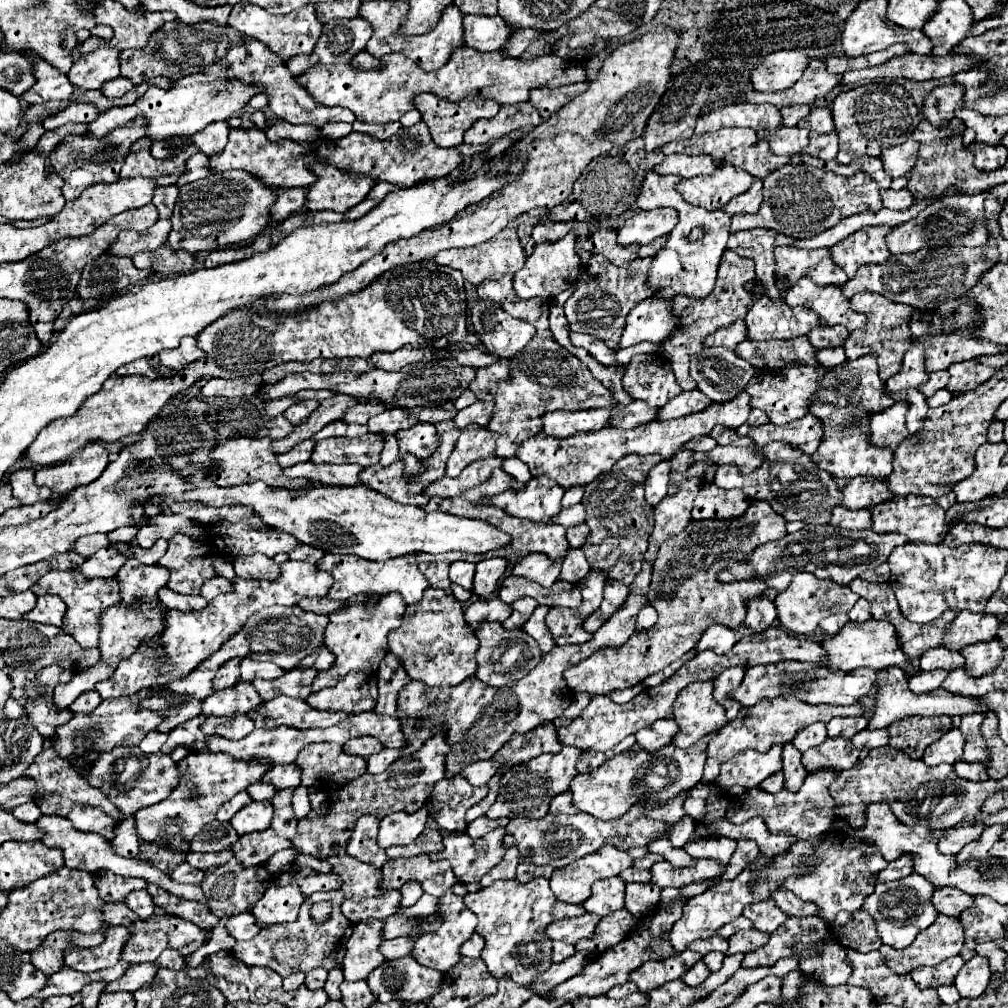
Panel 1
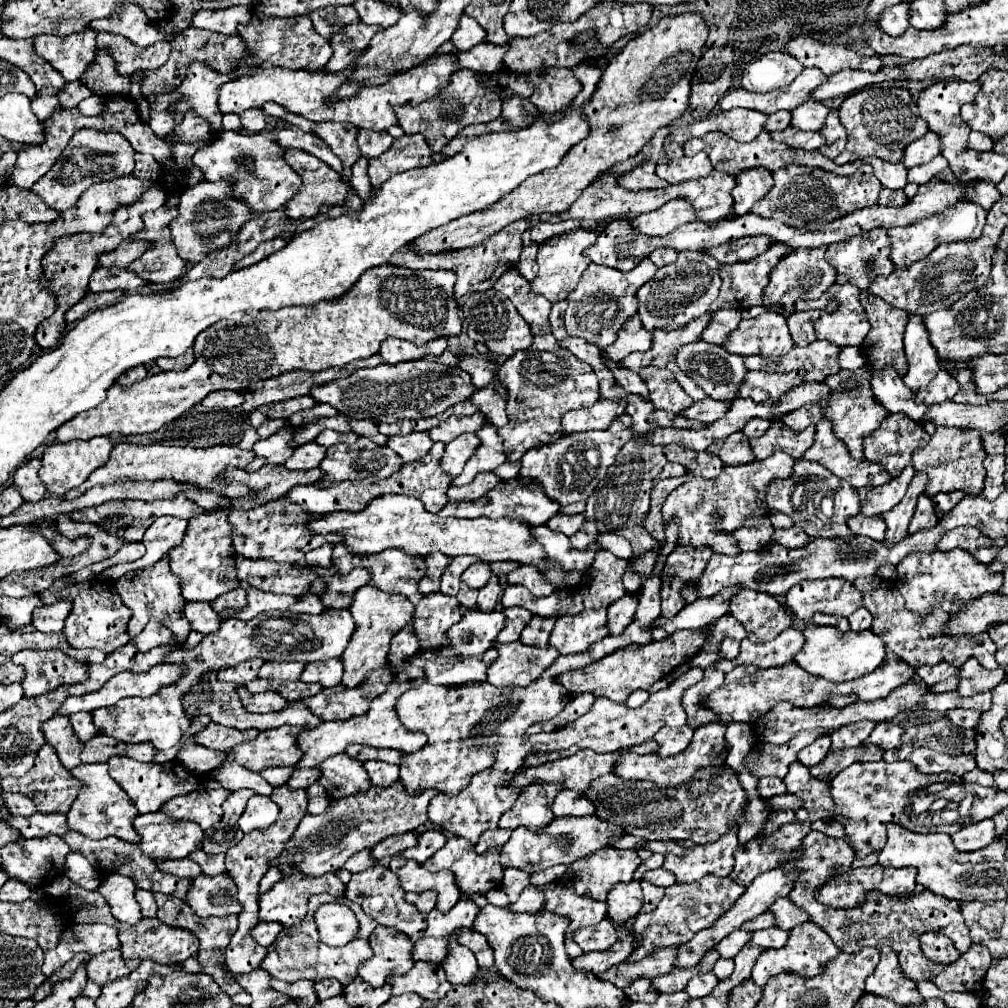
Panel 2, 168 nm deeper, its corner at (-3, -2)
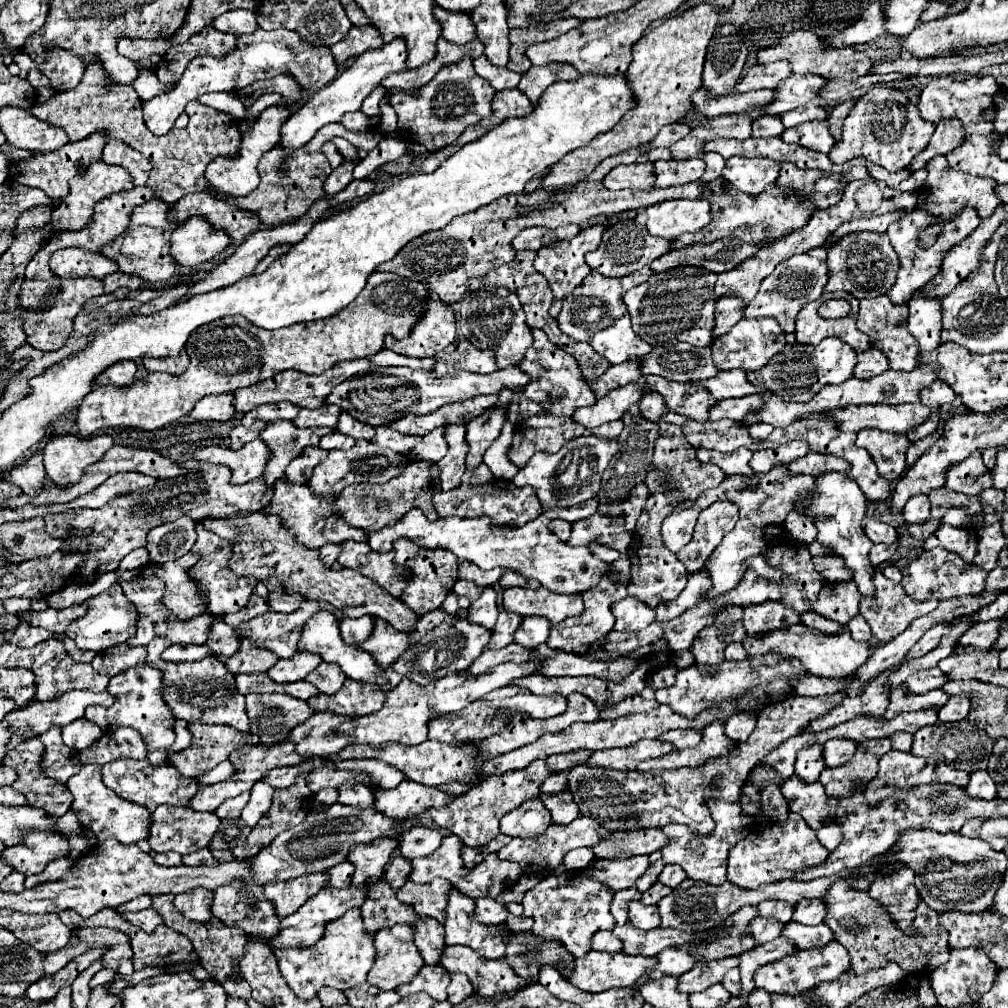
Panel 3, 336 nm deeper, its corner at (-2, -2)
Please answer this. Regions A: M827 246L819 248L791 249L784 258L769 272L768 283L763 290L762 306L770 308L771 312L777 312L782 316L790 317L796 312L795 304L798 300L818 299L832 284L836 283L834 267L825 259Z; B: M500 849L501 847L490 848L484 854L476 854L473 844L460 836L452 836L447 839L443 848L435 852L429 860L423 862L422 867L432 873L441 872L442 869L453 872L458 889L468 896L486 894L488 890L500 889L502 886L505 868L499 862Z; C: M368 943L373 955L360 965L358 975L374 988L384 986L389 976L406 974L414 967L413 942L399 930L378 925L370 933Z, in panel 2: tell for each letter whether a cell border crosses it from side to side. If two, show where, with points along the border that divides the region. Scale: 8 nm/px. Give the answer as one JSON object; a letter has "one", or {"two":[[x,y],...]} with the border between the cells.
{"A":"one","B":"one","C":"one"}

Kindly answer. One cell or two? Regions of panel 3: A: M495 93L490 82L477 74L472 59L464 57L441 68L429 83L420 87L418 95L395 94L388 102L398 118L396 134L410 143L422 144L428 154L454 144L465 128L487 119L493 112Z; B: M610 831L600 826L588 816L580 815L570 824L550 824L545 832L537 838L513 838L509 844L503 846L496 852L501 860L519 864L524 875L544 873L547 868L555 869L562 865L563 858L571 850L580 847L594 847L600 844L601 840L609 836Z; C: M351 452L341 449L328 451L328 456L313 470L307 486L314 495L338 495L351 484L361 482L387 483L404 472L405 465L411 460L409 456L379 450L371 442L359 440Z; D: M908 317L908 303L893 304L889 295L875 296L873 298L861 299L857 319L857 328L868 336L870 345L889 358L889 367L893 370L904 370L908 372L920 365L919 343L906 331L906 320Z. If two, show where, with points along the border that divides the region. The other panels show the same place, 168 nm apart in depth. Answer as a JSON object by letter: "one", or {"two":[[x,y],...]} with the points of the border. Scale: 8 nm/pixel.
{"A":"one","B":"one","C":"one","D":"one"}

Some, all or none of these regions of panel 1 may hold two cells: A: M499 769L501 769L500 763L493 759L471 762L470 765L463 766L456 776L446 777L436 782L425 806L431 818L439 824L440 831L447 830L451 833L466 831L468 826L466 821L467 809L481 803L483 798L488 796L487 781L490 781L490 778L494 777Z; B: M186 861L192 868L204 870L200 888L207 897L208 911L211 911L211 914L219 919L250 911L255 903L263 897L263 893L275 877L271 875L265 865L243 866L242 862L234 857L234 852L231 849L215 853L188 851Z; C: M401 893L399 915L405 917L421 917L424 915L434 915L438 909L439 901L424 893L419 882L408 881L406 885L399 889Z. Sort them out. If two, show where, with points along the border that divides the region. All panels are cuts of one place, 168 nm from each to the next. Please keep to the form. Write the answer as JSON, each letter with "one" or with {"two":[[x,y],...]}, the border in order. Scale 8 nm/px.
{"A":{"two":[[460,772],[472,785],[486,785]]},"B":{"two":[[234,857],[218,865],[212,865],[204,871]]},"C":{"two":[[423,892],[412,905],[407,907],[400,906]]}}

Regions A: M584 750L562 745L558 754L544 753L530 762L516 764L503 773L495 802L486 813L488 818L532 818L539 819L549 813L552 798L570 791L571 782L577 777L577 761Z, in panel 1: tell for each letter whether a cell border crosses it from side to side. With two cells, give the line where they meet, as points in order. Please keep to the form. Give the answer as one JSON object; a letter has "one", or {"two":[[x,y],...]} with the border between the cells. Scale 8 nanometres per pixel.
{"A":"one"}

